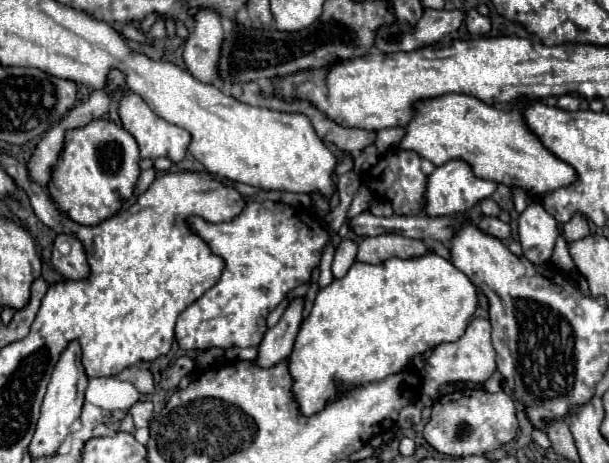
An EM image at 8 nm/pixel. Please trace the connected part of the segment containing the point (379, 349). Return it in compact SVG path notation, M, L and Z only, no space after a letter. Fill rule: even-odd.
M437 254L401 260L391 258L383 264L355 262L343 278L319 290L313 310L301 322L289 360L293 376L293 400L303 416L321 412L329 402L339 400L357 386L381 382L401 372L417 354L433 350L437 344L455 342L463 336L477 308L477 288L451 262Z

